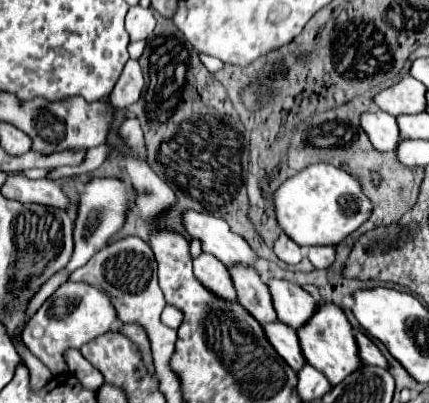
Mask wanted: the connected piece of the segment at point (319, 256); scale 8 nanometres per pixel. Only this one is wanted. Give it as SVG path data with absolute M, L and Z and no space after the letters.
M310 247L308 259L316 269L328 269L336 261L336 249L334 247Z

